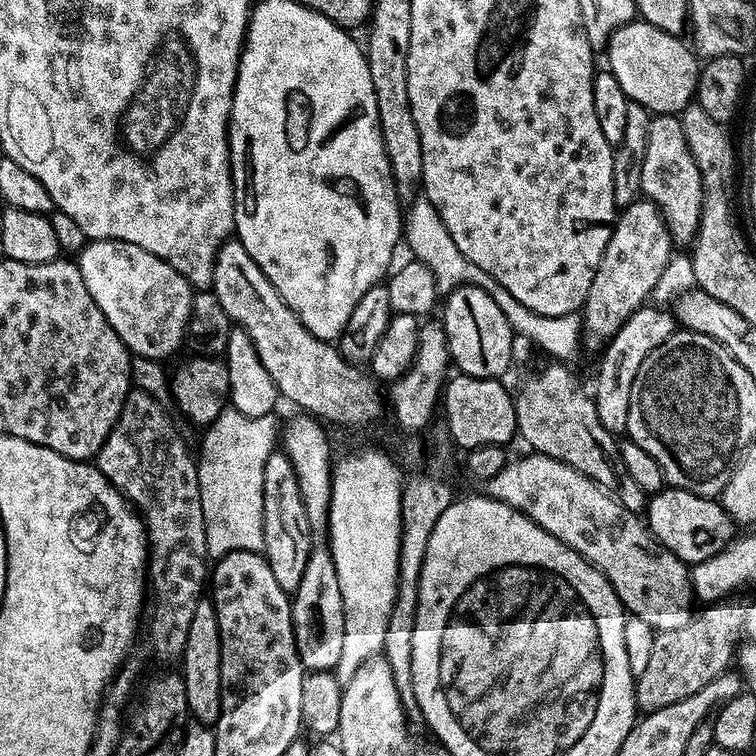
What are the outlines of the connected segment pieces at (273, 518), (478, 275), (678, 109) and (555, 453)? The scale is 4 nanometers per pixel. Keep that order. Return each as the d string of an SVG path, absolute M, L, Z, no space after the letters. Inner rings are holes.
M273 450L263 457L262 471L258 476L258 498L264 515L264 547L262 555L267 560L278 586L289 594L298 590L302 574L306 570L308 556L314 550L313 533L308 527L306 510L298 490L298 478L288 455L282 450Z
M417 195L412 202L413 204L409 208L407 205L406 215L402 220L402 240L405 245L408 243L409 250L413 252L411 255L429 268L436 283L437 293L453 292L455 288L461 288L463 284L473 284L486 290L486 294L490 294L490 298L494 298L494 302L498 302L502 314L506 314L506 322L510 322L513 333L520 335L521 332L526 339L533 340L542 351L549 352L552 355L549 357L560 362L568 362L568 359L576 352L576 332L578 336L582 328L581 317L576 314L543 316L522 306L522 302L518 302L518 298L514 298L489 272L474 266L474 262L470 262L466 258L466 254L462 254L462 250L458 250L458 246L454 246L454 238L450 238L450 230L446 230L438 210L434 210L434 206L428 201L427 196Z
M639 18L613 32L606 45L607 67L631 103L641 104L652 114L679 114L693 103L701 65L696 64L697 53L682 41L680 36L658 30L658 26L650 26Z
M548 362L545 368L540 368L537 372L532 372L517 388L514 388L514 410L516 411L516 431L519 439L524 439L529 444L532 452L541 452L550 458L558 458L558 462L566 462L566 466L574 466L578 470L596 483L599 488L607 489L608 480L614 487L614 495L624 507L637 514L643 513L646 508L646 494L630 478L630 474L624 469L619 459L614 458L618 452L618 444L613 433L606 431L602 422L598 422L596 417L596 402L591 395L588 396L580 389L578 381L572 377L572 372L560 362Z

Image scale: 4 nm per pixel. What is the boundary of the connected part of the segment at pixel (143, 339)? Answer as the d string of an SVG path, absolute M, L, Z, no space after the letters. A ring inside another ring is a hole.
M88 240L78 253L78 267L90 298L94 298L98 310L106 314L106 322L110 322L113 330L120 335L129 353L160 362L164 360L163 356L170 355L179 344L185 343L194 289L166 262L130 242Z

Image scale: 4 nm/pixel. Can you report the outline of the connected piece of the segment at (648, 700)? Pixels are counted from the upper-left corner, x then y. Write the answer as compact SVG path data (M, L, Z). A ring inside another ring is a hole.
M743 601L730 603L714 602L704 607L700 616L691 619L684 627L662 631L655 635L654 647L650 652L649 664L636 678L636 706L641 713L662 710L670 702L682 702L690 694L698 694L702 686L722 675L730 667L734 658L734 634L740 619L746 614Z

